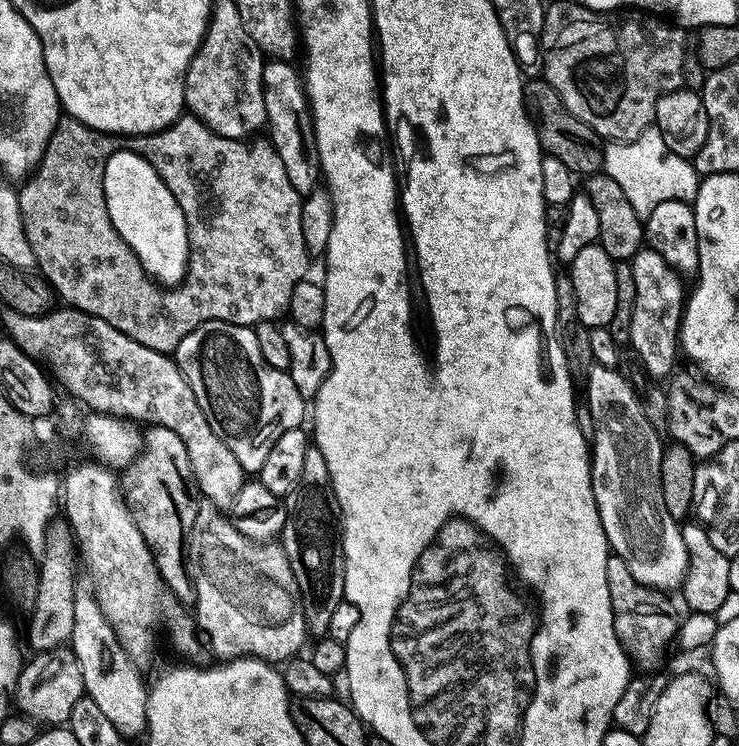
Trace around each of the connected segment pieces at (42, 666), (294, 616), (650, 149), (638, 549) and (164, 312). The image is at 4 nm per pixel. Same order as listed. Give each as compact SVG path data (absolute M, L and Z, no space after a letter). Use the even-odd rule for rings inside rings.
M59 646L45 652L36 652L33 660L29 659L20 669L20 680L16 683L14 704L21 713L31 716L44 726L64 726L70 718L70 710L74 710L74 702L85 696L82 670L78 666L78 658L72 653L71 647Z
M209 500L197 503L190 534L186 541L186 561L196 591L194 620L208 635L208 644L223 658L251 658L269 662L287 662L297 655L308 636L300 601L298 581L286 558L283 547L276 542L257 542L246 538L233 526L231 519Z
M653 126L647 128L638 138L612 142L604 148L604 171L607 176L614 178L618 186L622 186L630 206L642 218L658 206L658 202L671 200L695 201L696 191L700 185L701 177L696 171L695 163L691 159L676 156L668 151L664 135L660 129Z
M593 363L583 389L588 395L586 405L594 422L594 438L590 443L594 502L602 518L602 530L608 539L608 547L622 558L622 562L626 562L626 566L630 566L630 574L634 574L638 582L661 590L679 589L684 582L684 571L688 568L688 555L686 544L682 542L681 525L670 516L665 499L662 498L659 471L662 470L665 441L660 441L660 436L656 433L655 426L648 421L635 390L628 385L627 378L620 370Z
M191 114L181 115L180 119L173 122L170 127L163 128L161 132L153 132L150 136L117 136L111 132L99 132L71 118L61 118L46 146L46 154L40 159L36 171L23 181L24 189L21 187L18 192L22 210L22 226L26 230L26 238L30 242L35 267L40 275L51 284L53 292L67 307L77 308L86 314L94 314L98 318L102 318L102 322L110 322L110 326L114 326L114 330L122 330L122 334L134 338L134 342L165 354L175 353L182 338L186 338L186 334L190 334L190 330L202 326L202 322L221 320L231 324L255 326L261 324L263 320L276 320L280 318L280 315L283 317L288 310L290 294L294 294L294 286L298 286L298 282L302 282L309 275L310 257L306 250L306 242L302 242L302 197L298 190L294 190L294 186L290 186L290 178L286 178L286 169L282 166L282 158L278 158L271 139L256 139L258 138L252 138L245 142L220 136L204 127L203 122ZM124 149L137 152L149 162L162 182L168 184L168 189L174 194L178 206L182 208L185 215L188 227L188 265L184 279L175 286L161 286L149 276L140 264L140 260L132 252L131 247L119 236L118 230L111 224L110 214L107 213L106 194L103 192L103 171L106 170L107 160L110 156Z

